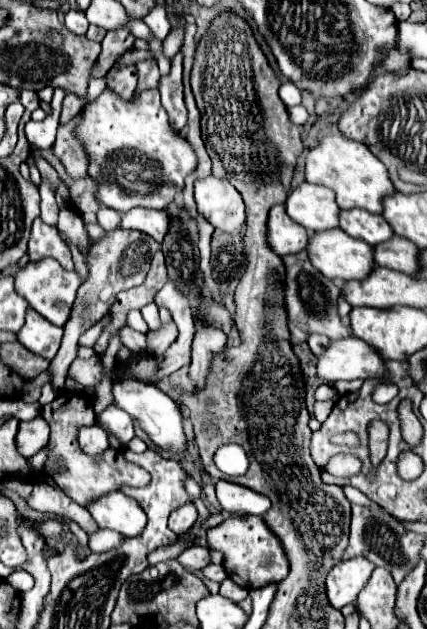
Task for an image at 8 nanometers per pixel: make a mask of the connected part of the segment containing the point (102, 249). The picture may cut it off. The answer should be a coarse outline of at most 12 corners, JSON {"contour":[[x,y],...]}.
{"contour":[[117,228],[93,244],[61,348],[47,368],[63,390],[77,340],[143,284],[161,244]]}

